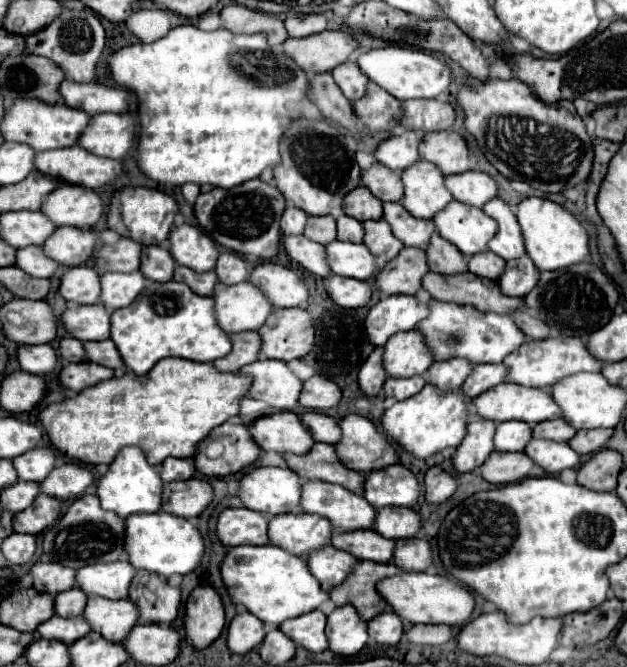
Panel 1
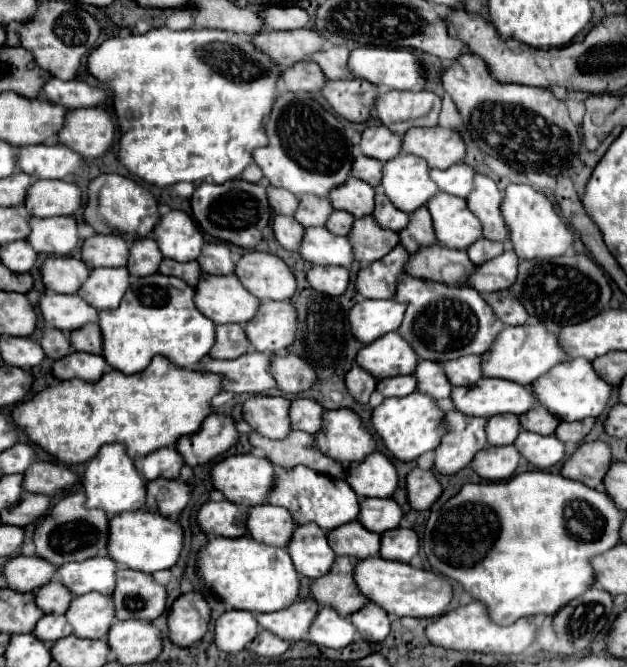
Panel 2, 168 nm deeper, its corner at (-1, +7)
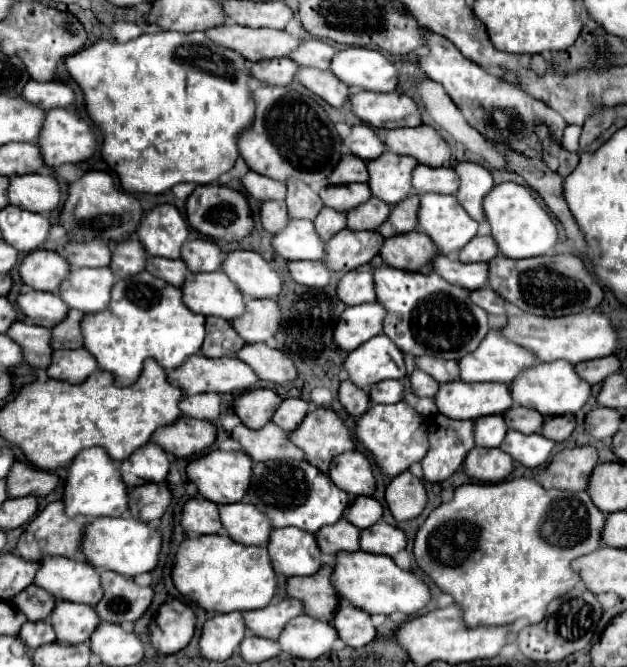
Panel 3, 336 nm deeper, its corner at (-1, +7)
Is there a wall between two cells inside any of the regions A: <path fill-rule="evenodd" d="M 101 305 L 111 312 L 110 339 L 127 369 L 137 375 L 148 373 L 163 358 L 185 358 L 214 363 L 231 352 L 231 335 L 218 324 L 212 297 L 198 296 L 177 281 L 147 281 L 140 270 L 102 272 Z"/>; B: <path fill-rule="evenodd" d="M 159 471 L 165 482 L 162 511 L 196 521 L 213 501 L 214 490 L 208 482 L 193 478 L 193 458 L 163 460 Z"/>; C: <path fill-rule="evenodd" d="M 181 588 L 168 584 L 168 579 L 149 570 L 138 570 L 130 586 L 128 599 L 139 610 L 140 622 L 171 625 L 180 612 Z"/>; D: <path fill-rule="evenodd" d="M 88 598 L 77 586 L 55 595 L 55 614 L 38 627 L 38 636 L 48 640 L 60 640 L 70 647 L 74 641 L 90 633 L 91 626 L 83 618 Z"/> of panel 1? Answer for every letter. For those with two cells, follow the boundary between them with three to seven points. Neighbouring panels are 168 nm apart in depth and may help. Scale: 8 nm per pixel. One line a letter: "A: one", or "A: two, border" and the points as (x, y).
A: two, border (147, 281), (141, 292), (131, 303), (118, 307), (111, 312)
B: two, border (192, 478), (178, 480), (165, 483)
C: one
D: two, border (55, 613), (62, 616), (82, 616)

